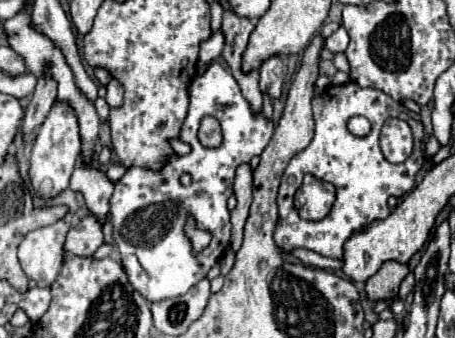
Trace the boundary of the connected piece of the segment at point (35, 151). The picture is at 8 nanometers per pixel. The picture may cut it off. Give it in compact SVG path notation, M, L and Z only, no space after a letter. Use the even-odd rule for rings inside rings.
M55 101L47 119L39 127L35 145L31 149L29 175L31 175L33 189L37 191L39 197L49 199L69 187L69 177L73 173L75 159L79 153L81 153L81 137L79 137L79 123L75 111L71 109L71 105L67 105L67 101Z

